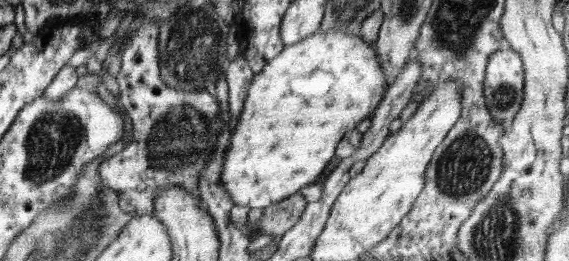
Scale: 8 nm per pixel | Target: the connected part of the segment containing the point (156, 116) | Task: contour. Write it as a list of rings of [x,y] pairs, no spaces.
[[[149,20],[143,21],[138,30],[135,30],[121,56],[121,69],[116,76],[120,87],[120,100],[133,122],[133,140],[116,155],[107,158],[100,165],[99,173],[104,183],[111,189],[119,192],[119,201],[122,210],[132,217],[151,214],[154,210],[154,201],[170,185],[182,185],[193,197],[198,197],[200,191],[198,181],[200,173],[214,154],[216,143],[223,128],[220,118],[220,103],[216,94],[207,90],[186,92],[172,88],[161,77],[158,28]]]

